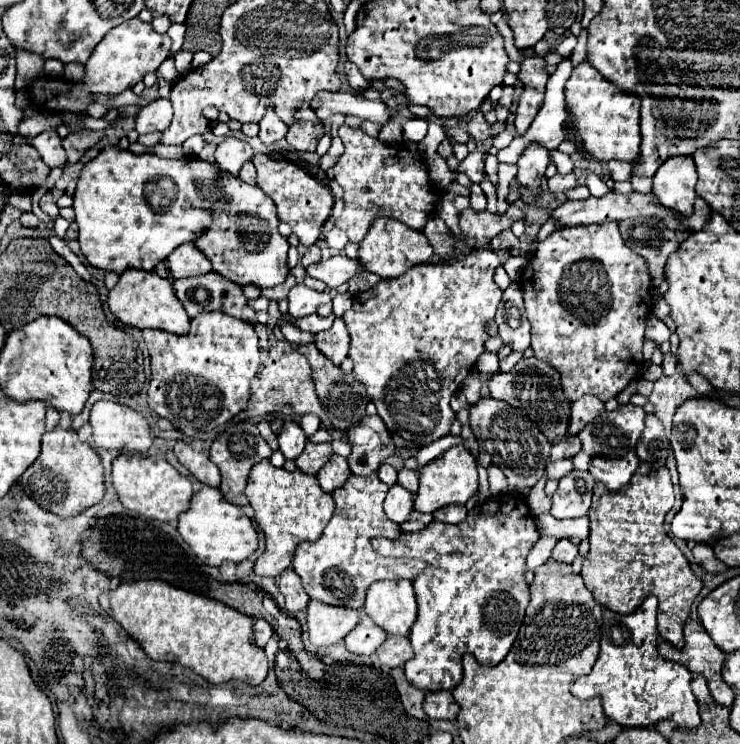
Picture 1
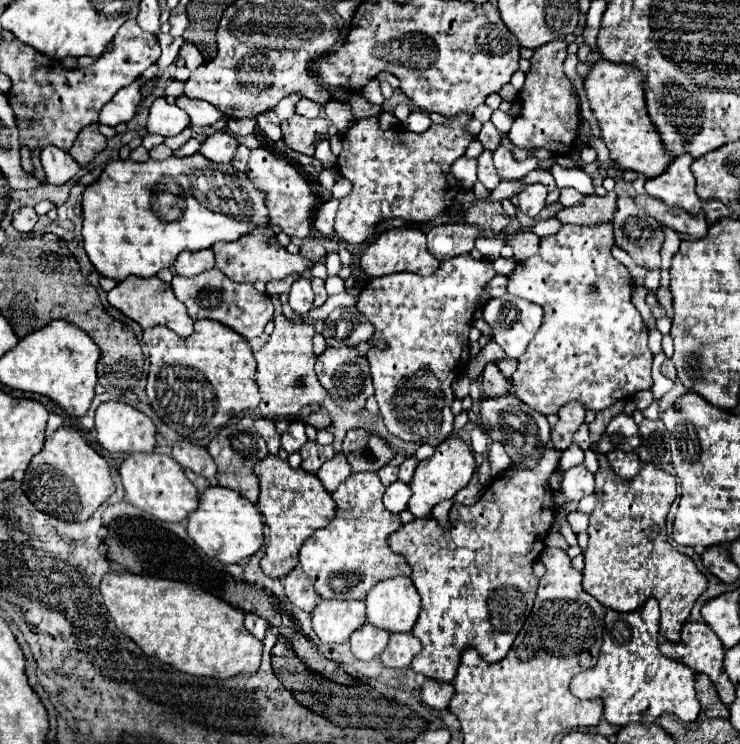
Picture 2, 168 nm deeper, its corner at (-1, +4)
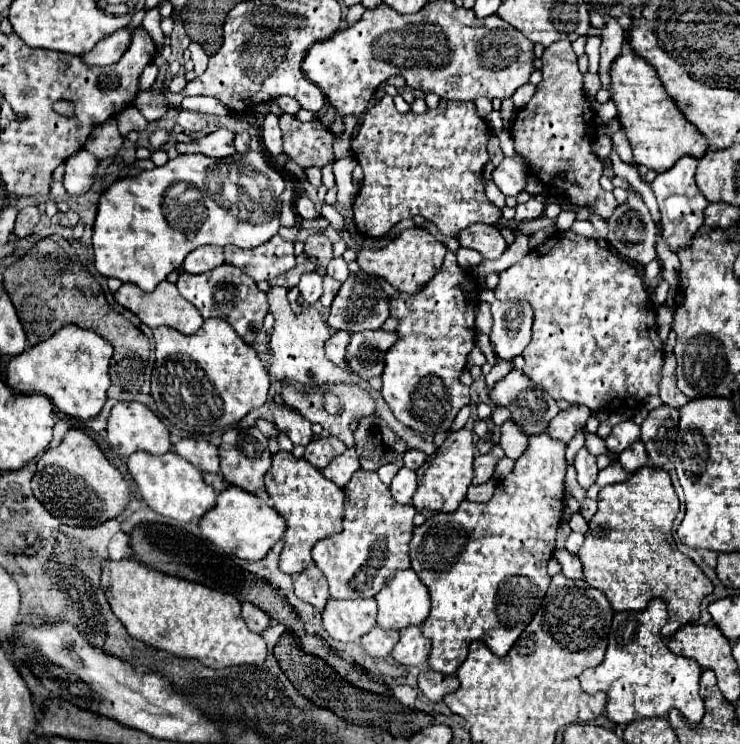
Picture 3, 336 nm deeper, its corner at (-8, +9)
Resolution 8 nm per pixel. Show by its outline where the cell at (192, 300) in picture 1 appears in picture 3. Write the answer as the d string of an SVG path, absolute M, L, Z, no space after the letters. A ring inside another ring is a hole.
M227 263L215 267L207 273L201 273L201 275L191 275L191 273L183 271L179 275L177 289L189 303L193 303L201 311L203 319L215 317L215 319L227 321L245 343L255 341L255 335L263 329L263 317L269 313L267 295L257 289L255 281L251 277L247 277L247 273L243 273L241 269L235 269L233 265L227 265Z

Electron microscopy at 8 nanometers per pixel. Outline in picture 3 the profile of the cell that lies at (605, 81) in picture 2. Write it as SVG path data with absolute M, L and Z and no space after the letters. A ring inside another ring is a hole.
M623 53L611 67L611 93L617 105L617 115L623 131L631 143L633 155L639 165L663 173L685 155L703 157L709 145L707 139L695 129L679 111L675 101L665 91L653 65L649 65L637 53Z

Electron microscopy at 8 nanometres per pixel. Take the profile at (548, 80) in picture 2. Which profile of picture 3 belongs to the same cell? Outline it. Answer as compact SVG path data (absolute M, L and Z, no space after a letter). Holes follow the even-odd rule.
M555 41L551 47L545 49L541 61L543 61L543 81L537 85L537 93L533 95L529 105L519 109L511 121L509 131L511 131L513 143L515 143L515 151L517 151L517 155L521 155L527 161L529 171L541 183L555 187L561 193L561 197L569 199L569 203L573 203L577 207L589 207L601 219L609 221L611 213L617 209L619 203L615 201L613 193L607 193L599 185L599 179L603 175L603 163L591 149L591 133L595 129L593 111L591 111L591 105L583 91L583 75L577 69L577 55L573 53L569 41Z

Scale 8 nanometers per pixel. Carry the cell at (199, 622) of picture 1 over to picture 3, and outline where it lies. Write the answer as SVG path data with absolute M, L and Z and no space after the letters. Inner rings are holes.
M121 559L121 561L105 561L101 567L101 589L111 605L115 617L127 627L129 635L151 645L163 649L177 657L193 657L199 659L203 665L211 669L223 669L231 665L255 665L261 663L267 655L265 641L261 635L249 631L241 617L241 603L227 593L209 589L205 585L177 579L145 567L135 559Z

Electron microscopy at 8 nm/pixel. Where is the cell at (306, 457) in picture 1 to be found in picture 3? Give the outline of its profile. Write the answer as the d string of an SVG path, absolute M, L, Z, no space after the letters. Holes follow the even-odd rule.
M327 437L327 439L315 439L305 447L305 459L317 467L317 469L325 469L325 465L335 459L337 455L341 455L345 451L345 443L339 441L337 437Z

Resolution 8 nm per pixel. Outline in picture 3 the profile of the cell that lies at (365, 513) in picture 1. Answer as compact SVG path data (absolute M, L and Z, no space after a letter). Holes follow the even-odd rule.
M359 469L345 487L343 533L321 539L313 547L313 561L329 583L333 599L375 597L399 569L409 567L409 541L413 535L413 505L399 505L375 471Z

